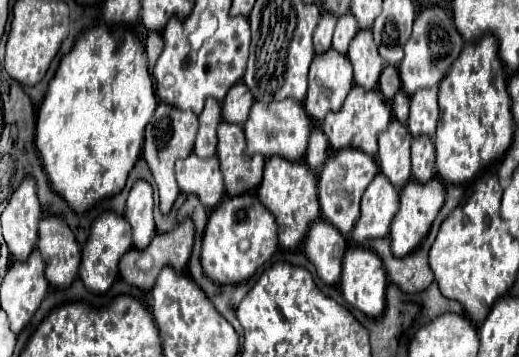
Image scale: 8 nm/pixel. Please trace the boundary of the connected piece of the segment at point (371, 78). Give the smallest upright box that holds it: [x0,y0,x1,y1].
[347,29,385,91]

